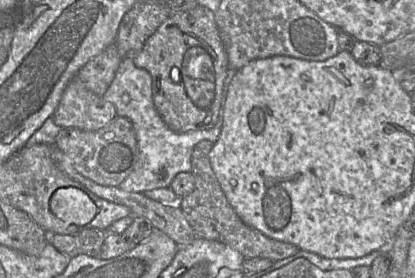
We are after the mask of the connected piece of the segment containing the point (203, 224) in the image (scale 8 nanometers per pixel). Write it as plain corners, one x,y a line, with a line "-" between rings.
202,140
194,146
191,156
191,173
194,176
195,187
190,194
179,198
177,203
196,236
224,243
240,252
245,259
259,257
276,262
297,253
300,249
296,245
267,237
245,224
237,215
229,204
212,169
209,153
213,145
214,143
209,140

